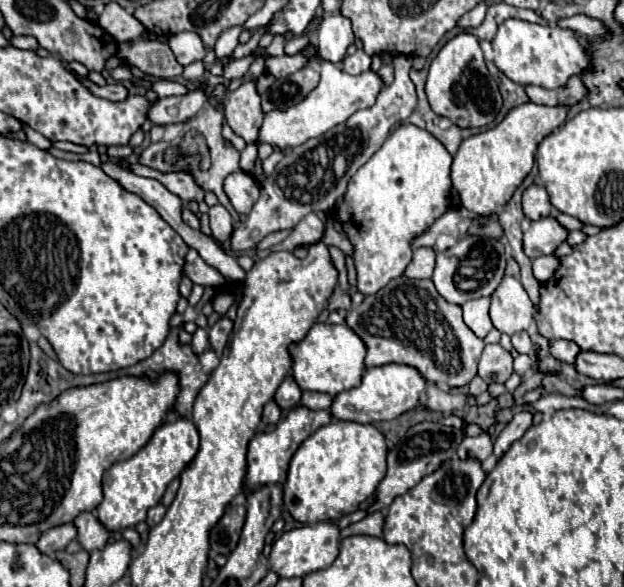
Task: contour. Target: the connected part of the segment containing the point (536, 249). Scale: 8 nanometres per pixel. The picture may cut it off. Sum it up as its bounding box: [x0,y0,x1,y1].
[523,216,569,258]

